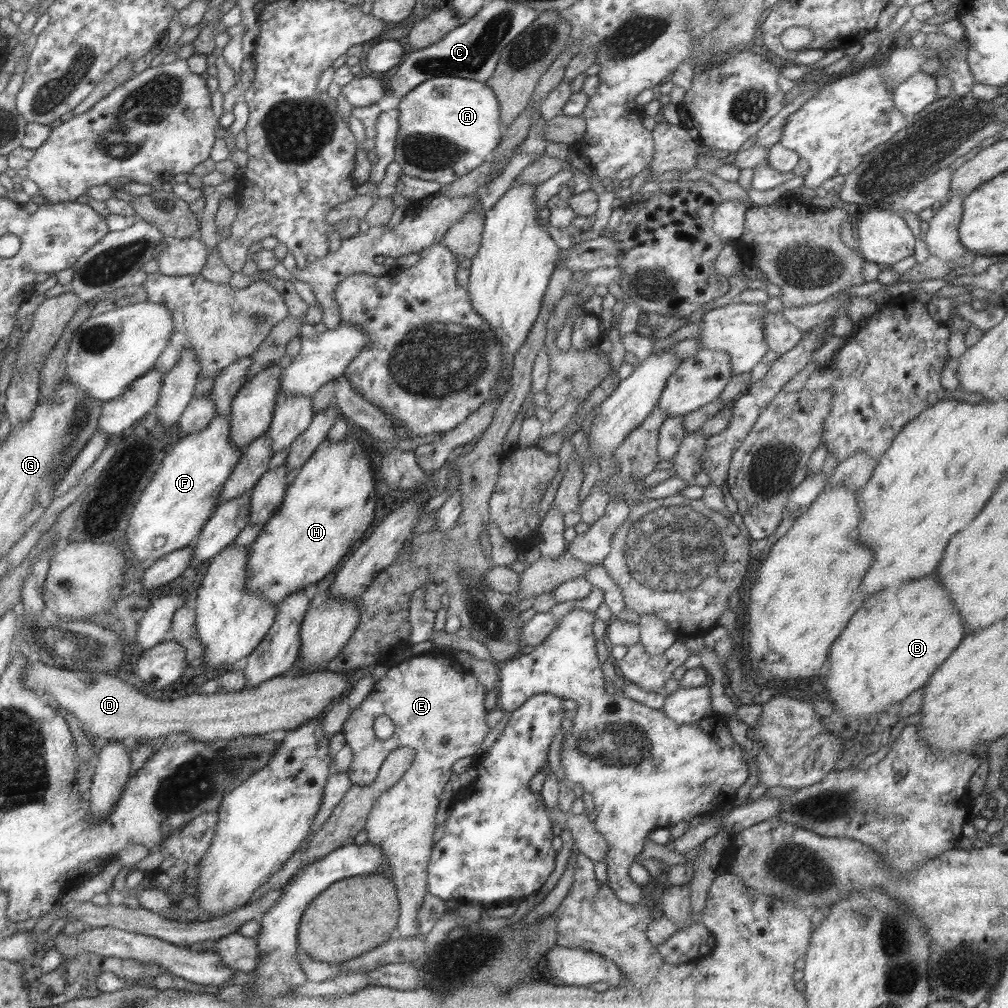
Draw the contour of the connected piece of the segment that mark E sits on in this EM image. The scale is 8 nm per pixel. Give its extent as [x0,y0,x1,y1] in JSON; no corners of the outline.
[341,651,491,938]

